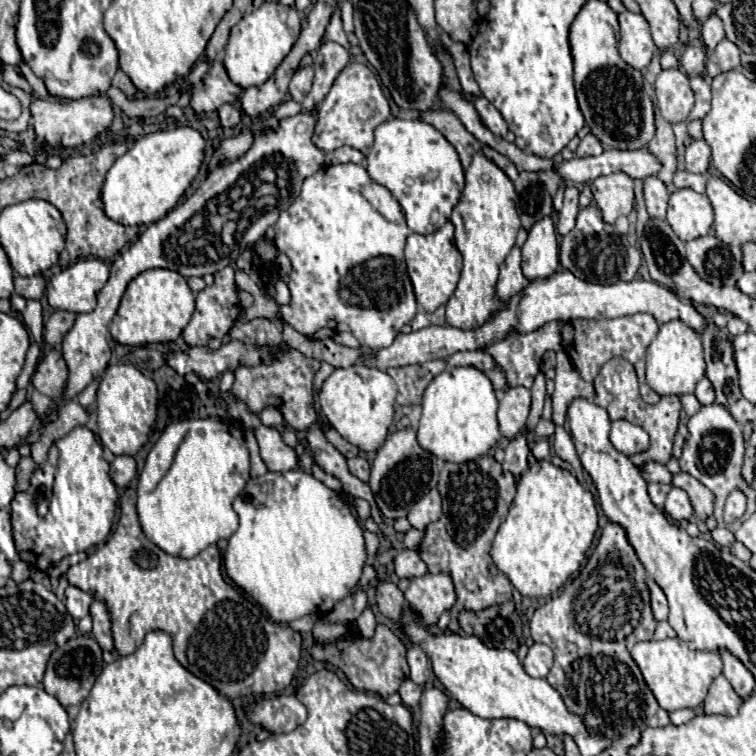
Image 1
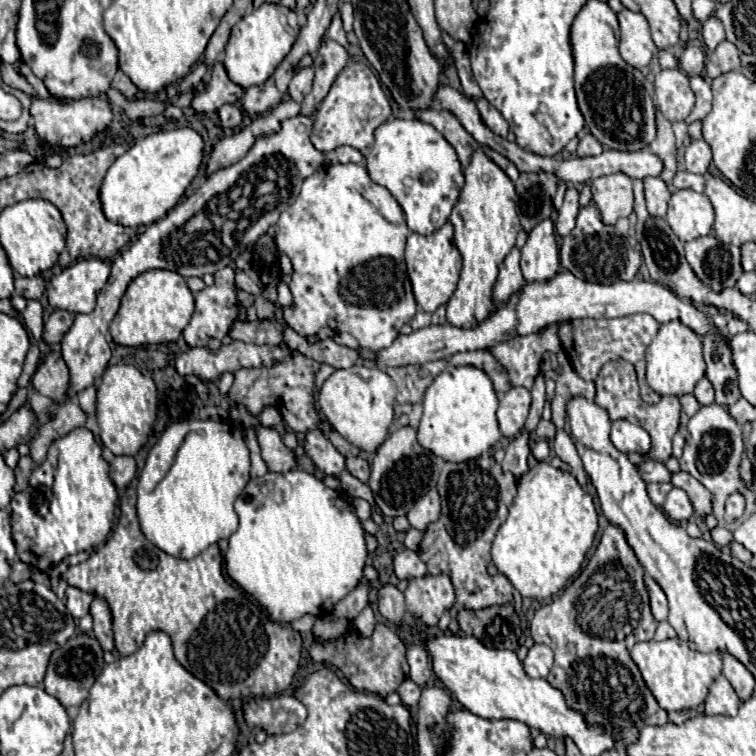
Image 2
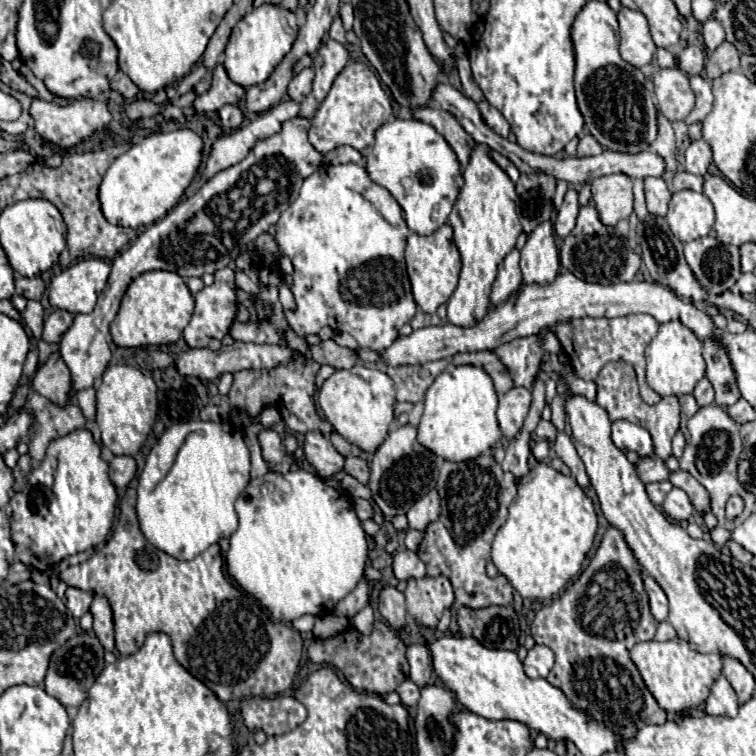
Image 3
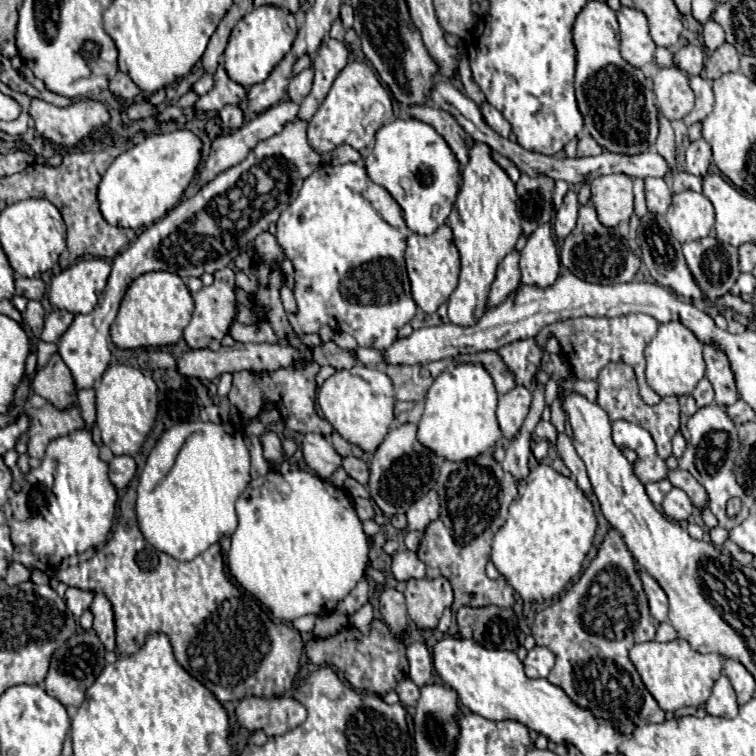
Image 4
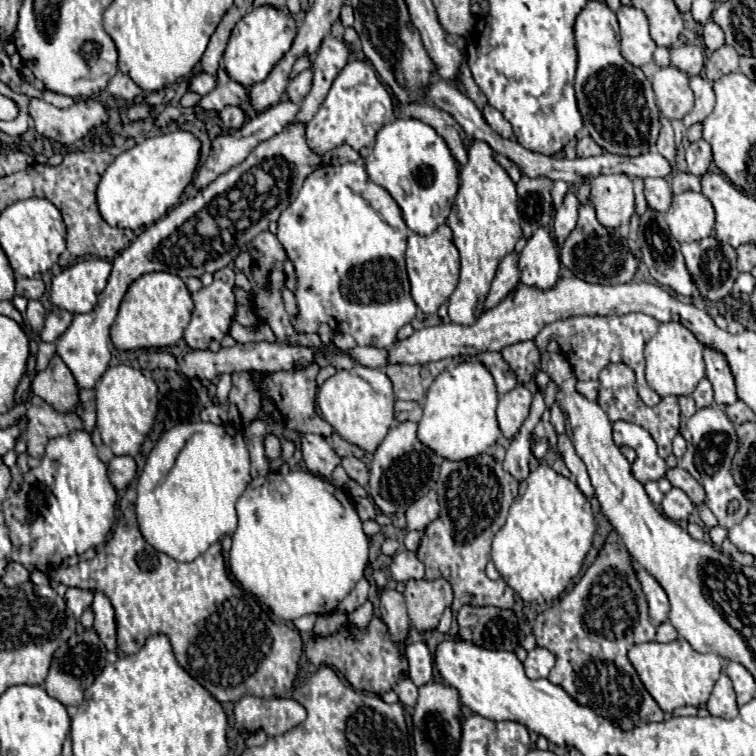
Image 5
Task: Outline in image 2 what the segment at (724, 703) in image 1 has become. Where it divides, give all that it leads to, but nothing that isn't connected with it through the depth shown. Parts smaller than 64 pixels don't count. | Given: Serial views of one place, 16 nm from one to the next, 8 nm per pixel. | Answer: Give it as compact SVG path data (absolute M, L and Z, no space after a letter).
M718 676L712 682L712 688L708 692L708 698L704 702L706 714L724 714L724 716L736 716L740 708L740 698L730 686L730 682L724 676Z

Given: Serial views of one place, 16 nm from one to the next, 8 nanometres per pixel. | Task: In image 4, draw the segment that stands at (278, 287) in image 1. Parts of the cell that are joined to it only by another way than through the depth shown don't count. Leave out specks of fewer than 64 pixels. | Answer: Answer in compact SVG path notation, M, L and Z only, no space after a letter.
M283 285L283 287L281 288L280 297L283 306L288 313L296 312L297 306L294 294L286 285Z

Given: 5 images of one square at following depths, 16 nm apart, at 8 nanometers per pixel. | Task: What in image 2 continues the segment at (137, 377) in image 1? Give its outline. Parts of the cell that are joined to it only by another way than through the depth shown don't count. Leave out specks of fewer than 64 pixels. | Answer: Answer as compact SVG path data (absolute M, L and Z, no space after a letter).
M128 364L108 366L98 384L98 398L96 398L96 418L100 426L100 440L112 454L126 454L136 456L136 452L148 440L152 424L156 420L156 384L152 378L146 378L138 368Z

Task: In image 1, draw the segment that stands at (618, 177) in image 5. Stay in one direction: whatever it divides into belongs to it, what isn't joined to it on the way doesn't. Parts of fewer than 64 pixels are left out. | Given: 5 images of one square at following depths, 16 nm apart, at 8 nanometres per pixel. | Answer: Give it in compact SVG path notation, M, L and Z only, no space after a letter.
M624 172L598 176L590 188L608 224L614 224L618 216L628 216L634 208L634 180Z

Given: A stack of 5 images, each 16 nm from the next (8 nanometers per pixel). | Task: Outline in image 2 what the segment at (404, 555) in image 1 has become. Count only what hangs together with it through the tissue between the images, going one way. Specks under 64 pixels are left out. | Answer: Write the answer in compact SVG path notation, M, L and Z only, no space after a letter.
M400 550L394 556L394 572L402 578L420 578L426 574L426 564L420 560L420 556L414 550Z

